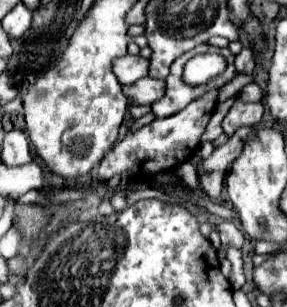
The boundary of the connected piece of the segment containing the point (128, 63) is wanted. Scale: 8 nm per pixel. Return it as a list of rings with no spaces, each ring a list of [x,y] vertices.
[[[124,55],[112,63],[112,69],[122,85],[132,85],[148,75],[148,59],[140,55]]]

